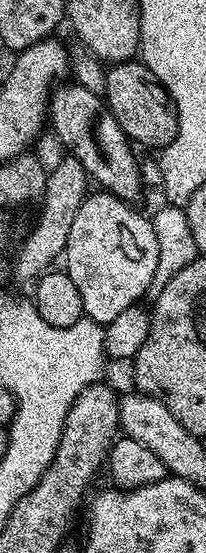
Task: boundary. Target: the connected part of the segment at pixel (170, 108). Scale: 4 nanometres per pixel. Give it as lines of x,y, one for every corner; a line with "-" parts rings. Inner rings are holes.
128,61
107,67
107,84
103,90
105,102
117,125
121,127
132,144
162,149
173,137
179,135
179,118
175,102
157,81
157,77
142,61

